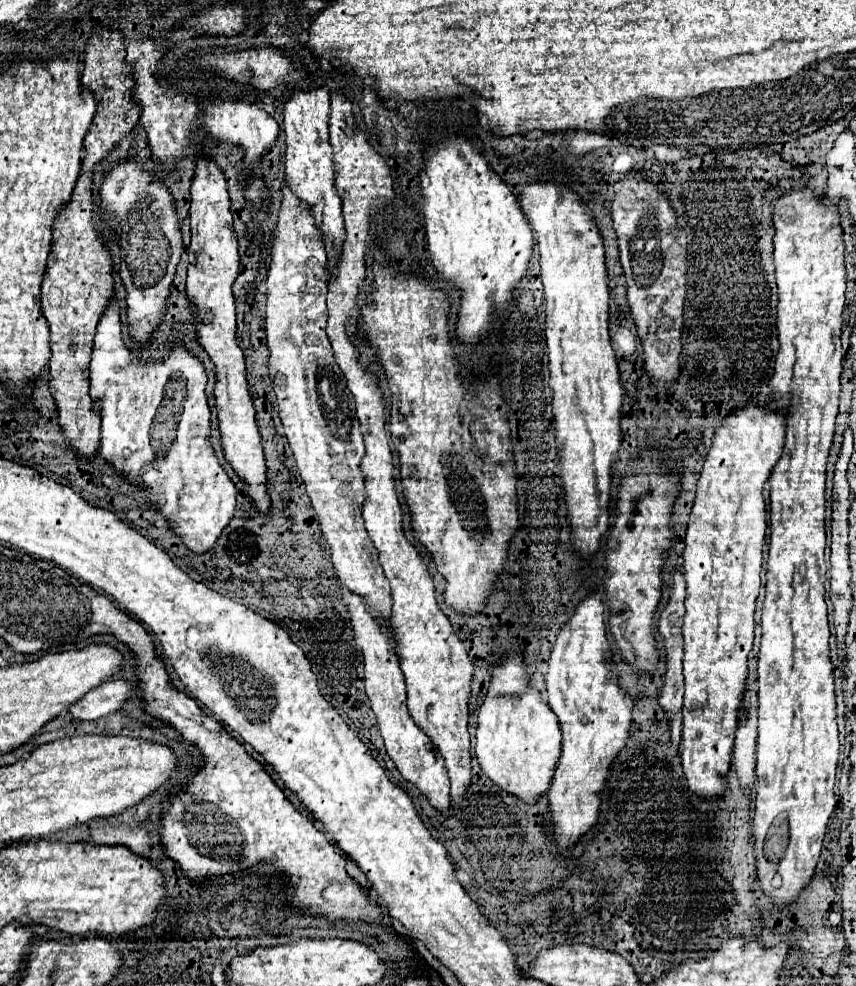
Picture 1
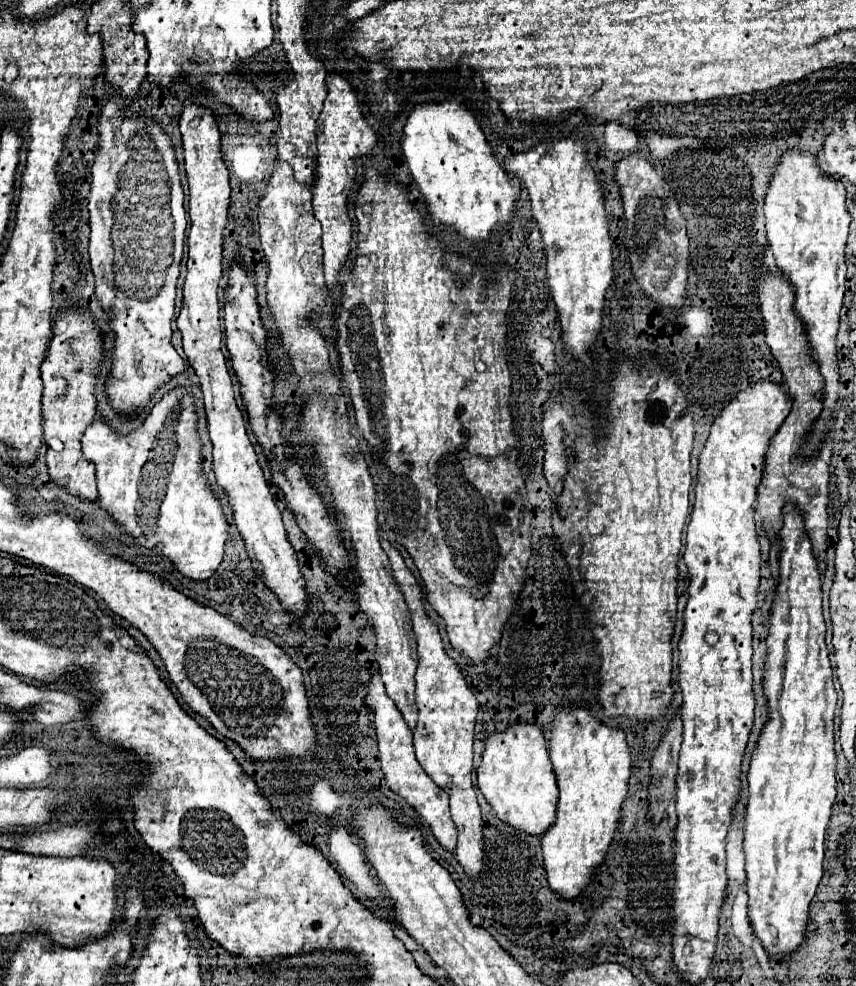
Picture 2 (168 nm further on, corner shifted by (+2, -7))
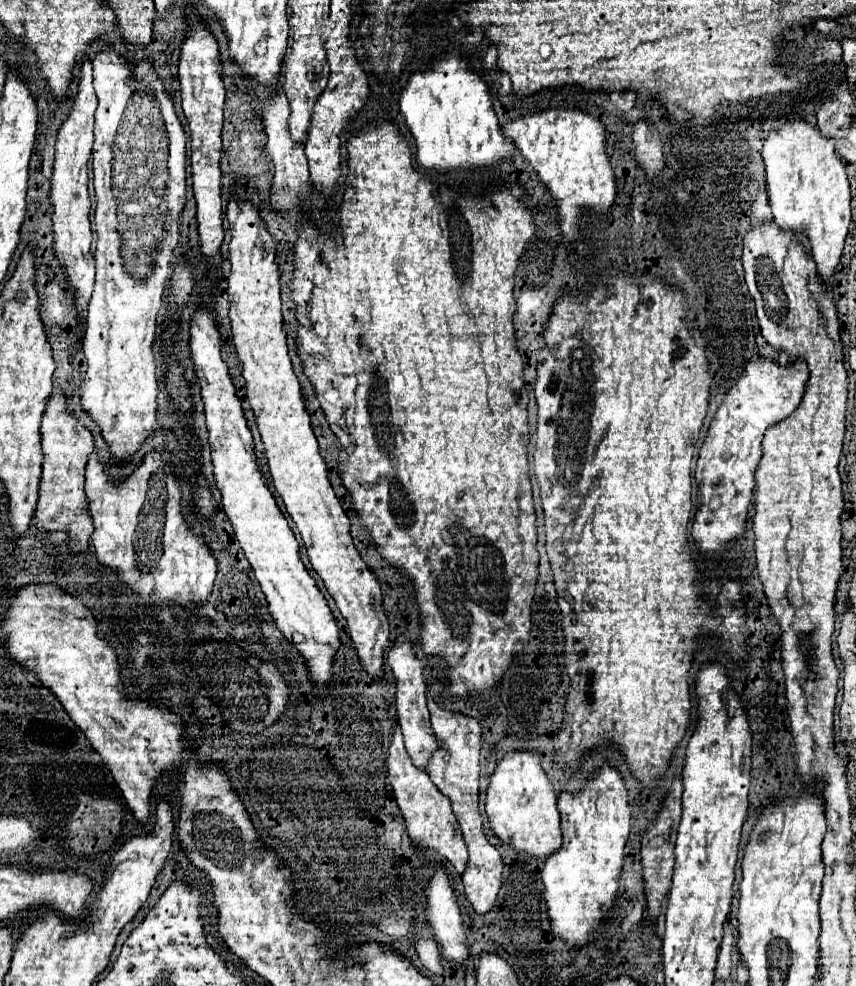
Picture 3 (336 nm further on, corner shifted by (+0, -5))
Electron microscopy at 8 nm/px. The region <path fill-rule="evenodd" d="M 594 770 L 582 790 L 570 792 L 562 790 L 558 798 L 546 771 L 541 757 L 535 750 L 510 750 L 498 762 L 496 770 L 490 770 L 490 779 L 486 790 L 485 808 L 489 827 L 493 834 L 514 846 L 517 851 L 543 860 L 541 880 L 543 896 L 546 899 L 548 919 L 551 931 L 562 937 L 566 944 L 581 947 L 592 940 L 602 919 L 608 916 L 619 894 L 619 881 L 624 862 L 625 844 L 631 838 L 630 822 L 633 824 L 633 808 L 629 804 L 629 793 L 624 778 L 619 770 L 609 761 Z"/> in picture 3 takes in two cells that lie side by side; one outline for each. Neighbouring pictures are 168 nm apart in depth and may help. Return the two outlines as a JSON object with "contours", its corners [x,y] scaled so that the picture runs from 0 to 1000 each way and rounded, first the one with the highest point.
{"contours":[[[[596,761],[591,767],[576,775],[579,781],[572,781],[572,790],[568,801],[567,819],[571,832],[571,839],[576,846],[600,858],[604,863],[636,872],[643,865],[650,864],[657,856],[655,830],[651,819],[648,800],[633,777],[632,768],[625,761]]],[[[711,772],[694,781],[680,801],[666,803],[657,801],[651,809],[651,819],[655,830],[657,856],[650,864],[645,864],[634,872],[632,892],[634,892],[634,909],[638,912],[640,932],[644,944],[657,950],[661,957],[679,960],[692,953],[703,932],[710,929],[723,907],[723,894],[729,874],[730,856],[737,850],[736,834],[739,836],[739,819],[735,815],[735,804],[729,789],[723,781]]]]}

